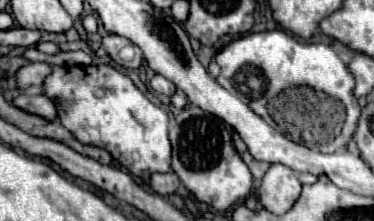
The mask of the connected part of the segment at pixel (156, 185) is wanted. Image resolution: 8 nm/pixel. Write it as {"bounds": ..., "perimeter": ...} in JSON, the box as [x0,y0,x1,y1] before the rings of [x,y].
{"bounds":[151,171,179,195],"perimeter":[[[169,171],[169,173],[153,173],[151,175],[151,187],[159,195],[169,195],[169,193],[177,191],[179,179],[177,179],[177,175],[173,171]]]}

